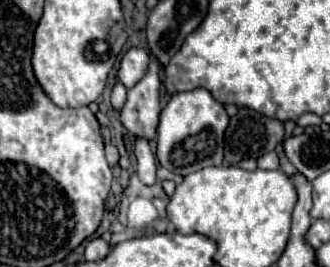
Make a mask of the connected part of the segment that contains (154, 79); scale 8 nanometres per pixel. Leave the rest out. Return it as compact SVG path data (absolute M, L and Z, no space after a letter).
M150 57L146 75L132 89L128 89L126 103L120 109L120 121L130 131L130 135L142 135L148 139L156 137L162 87L158 73L160 63L154 57Z

